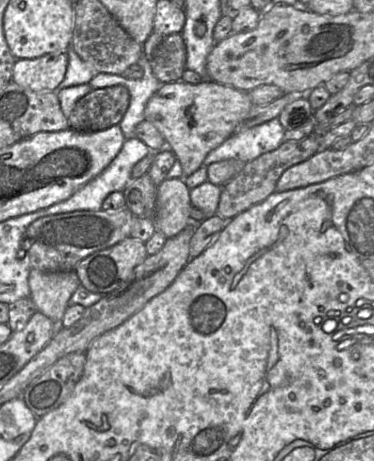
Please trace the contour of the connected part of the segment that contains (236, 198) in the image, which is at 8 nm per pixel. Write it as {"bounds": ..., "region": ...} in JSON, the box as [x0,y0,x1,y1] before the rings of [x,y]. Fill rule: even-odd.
{"bounds":[215,132,321,220],"region":[[[313,132],[309,137],[302,140],[284,141],[277,149],[246,163],[235,177],[222,186],[215,215],[224,220],[231,220],[252,206],[264,201],[276,192],[277,182],[285,170],[308,160],[321,150],[321,137]]]}

